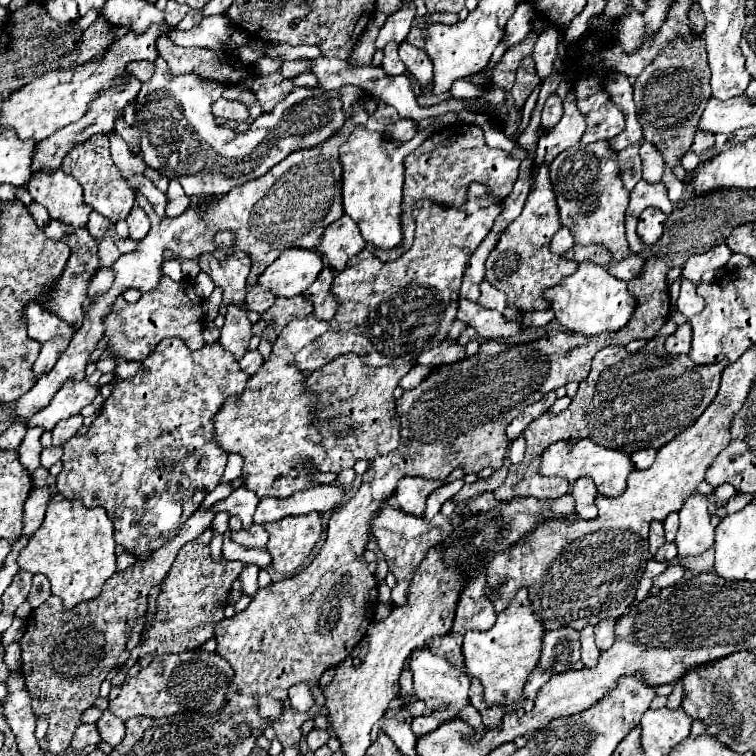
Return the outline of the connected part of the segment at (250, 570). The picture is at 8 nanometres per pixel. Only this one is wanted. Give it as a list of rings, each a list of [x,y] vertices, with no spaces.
[[[246,565],[244,571],[240,573],[240,583],[242,583],[242,593],[248,597],[254,597],[258,591],[258,565]]]

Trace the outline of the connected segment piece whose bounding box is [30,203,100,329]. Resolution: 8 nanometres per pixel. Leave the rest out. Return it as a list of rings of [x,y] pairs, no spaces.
[[[32,203],[30,205],[30,213],[36,221],[36,225],[46,233],[48,239],[58,239],[58,241],[64,241],[68,247],[70,247],[70,259],[68,259],[68,265],[64,269],[64,273],[60,275],[60,279],[56,281],[56,285],[50,289],[50,293],[42,293],[40,295],[40,303],[42,303],[42,309],[58,315],[60,319],[64,319],[68,325],[72,327],[80,327],[82,321],[84,321],[84,309],[82,309],[82,303],[86,299],[86,291],[88,291],[88,283],[90,279],[94,277],[94,273],[98,271],[100,267],[100,257],[98,257],[98,237],[92,237],[88,227],[70,227],[68,223],[58,223],[54,219],[48,219],[46,215],[46,209],[38,203]]]

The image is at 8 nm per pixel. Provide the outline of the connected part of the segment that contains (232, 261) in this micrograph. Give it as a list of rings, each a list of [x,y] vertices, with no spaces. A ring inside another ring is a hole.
[[[238,251],[224,259],[216,259],[212,253],[202,253],[198,261],[200,269],[222,289],[222,303],[242,307],[246,297],[246,275],[250,273],[250,259]]]

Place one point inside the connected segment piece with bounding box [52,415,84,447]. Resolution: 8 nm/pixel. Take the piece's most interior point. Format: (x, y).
(65, 429)

